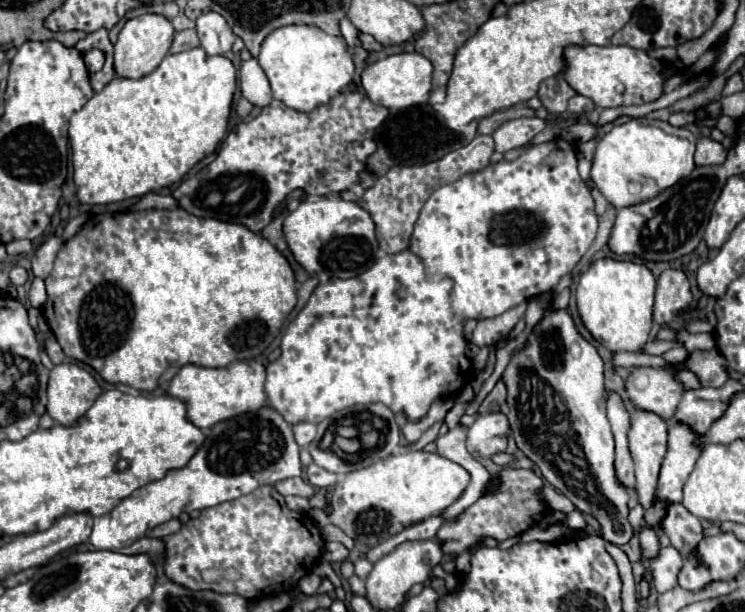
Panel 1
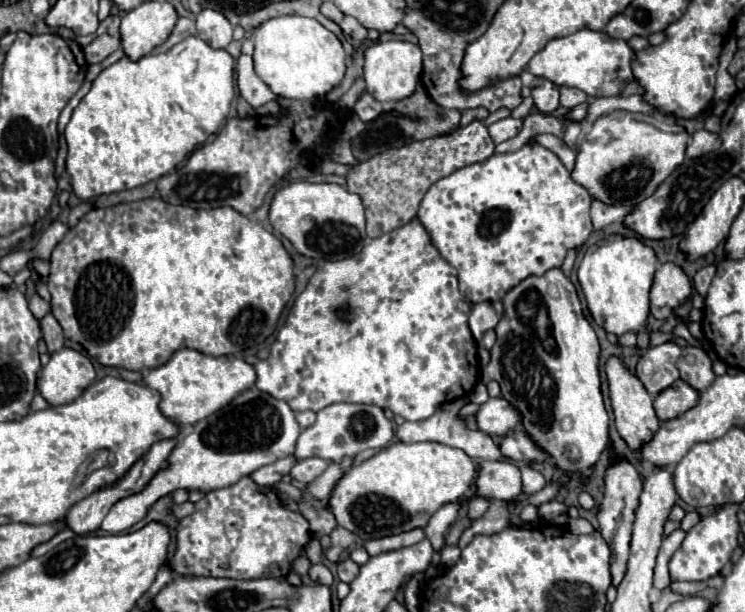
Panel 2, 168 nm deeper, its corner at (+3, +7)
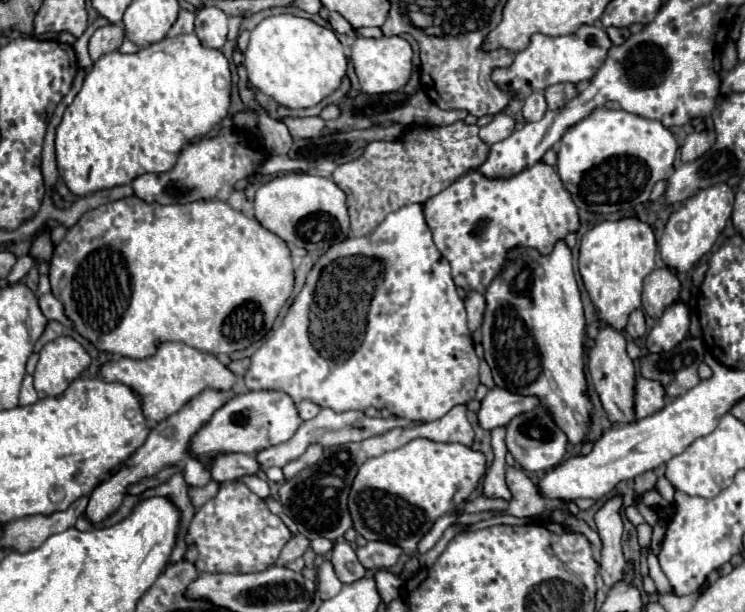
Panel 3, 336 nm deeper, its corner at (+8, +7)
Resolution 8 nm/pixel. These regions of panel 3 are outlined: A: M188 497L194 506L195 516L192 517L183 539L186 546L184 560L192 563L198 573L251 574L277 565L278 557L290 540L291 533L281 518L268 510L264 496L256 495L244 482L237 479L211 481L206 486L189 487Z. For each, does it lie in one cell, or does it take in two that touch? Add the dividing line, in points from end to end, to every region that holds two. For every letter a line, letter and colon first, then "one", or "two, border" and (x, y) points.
A: two, border (219, 482), (214, 495), (199, 508), (195, 509)

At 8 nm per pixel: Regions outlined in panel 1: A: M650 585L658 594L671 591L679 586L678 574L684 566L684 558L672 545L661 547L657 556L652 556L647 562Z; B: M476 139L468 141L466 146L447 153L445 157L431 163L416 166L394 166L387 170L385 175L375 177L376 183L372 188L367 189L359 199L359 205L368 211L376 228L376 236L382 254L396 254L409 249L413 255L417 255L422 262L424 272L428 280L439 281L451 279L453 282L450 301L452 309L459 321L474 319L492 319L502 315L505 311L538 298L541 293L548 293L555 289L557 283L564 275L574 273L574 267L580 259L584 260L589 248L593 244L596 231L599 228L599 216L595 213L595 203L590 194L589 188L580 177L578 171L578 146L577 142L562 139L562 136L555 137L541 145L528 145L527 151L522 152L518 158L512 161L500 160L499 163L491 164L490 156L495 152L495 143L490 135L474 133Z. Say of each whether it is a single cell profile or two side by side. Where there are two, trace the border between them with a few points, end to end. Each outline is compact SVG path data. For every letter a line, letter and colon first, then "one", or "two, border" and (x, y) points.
A: one
B: two, border (490, 164), (440, 186), (428, 197), (414, 223), (409, 248)

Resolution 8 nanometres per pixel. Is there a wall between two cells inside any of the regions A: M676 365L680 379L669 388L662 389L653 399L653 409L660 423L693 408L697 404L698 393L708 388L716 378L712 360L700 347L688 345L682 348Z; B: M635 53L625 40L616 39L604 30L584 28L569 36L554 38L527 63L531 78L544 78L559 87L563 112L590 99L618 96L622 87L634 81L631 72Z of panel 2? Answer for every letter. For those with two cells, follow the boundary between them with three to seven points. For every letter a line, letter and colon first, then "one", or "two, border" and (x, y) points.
A: two, border (679, 379), (688, 383), (698, 392)
B: two, border (559, 87), (561, 85), (576, 87), (581, 89), (590, 98)

